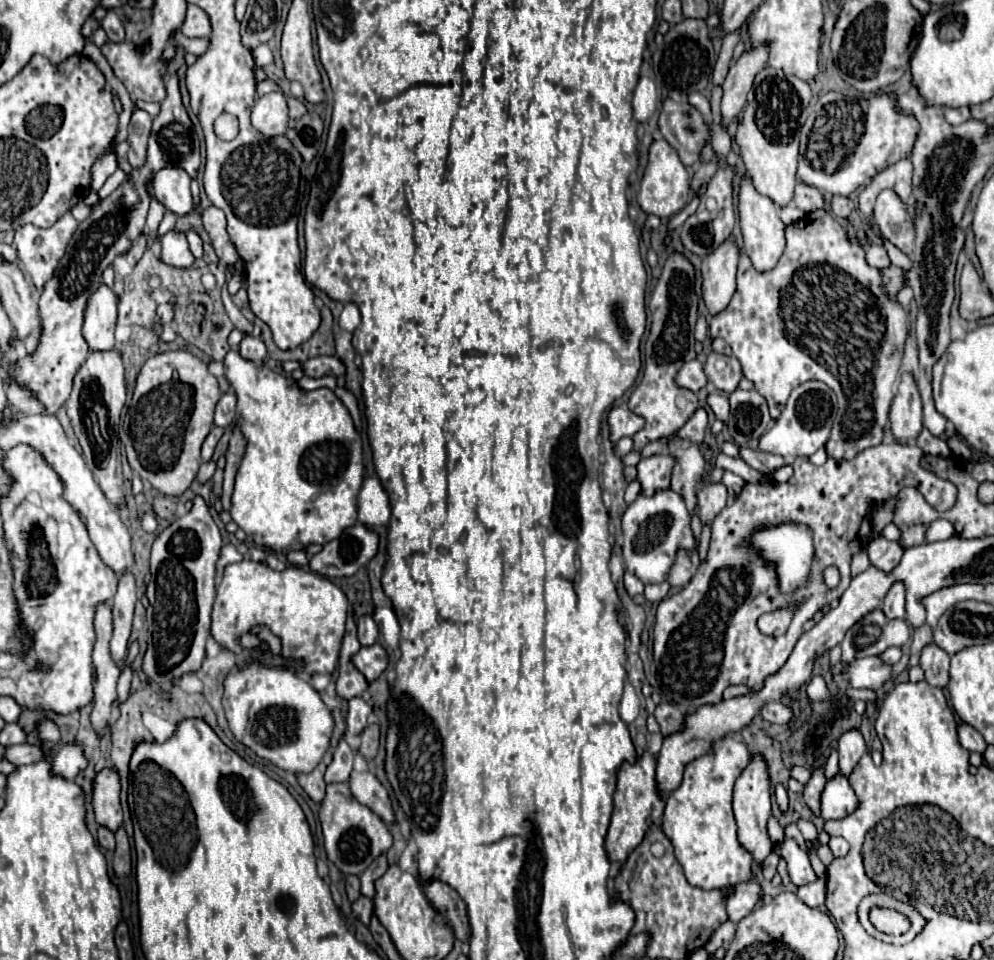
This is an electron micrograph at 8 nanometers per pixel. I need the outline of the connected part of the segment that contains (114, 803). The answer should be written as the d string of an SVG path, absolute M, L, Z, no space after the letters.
M101 769L93 779L93 813L97 823L111 831L123 823L119 793L119 775L113 769Z

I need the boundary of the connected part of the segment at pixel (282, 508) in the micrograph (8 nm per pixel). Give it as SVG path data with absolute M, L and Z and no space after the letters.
M229 349L223 365L225 377L237 395L237 423L247 439L231 497L233 521L247 533L249 541L257 547L269 547L275 553L305 551L313 543L325 545L339 537L343 529L357 523L357 493L363 483L361 437L345 405L331 389L299 389L289 375L247 361L237 349Z

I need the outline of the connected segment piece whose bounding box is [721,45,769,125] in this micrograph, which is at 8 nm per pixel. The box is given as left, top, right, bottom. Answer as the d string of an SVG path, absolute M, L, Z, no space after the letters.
M759 45L747 49L731 65L723 83L723 99L721 99L723 125L729 125L731 119L743 109L745 95L751 89L755 75L767 65L767 59L769 59L769 45Z

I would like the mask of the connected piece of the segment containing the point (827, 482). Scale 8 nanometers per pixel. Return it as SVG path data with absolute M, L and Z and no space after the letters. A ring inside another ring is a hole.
M891 441L891 443L881 443L877 447L865 449L863 453L859 453L859 457L853 457L851 461L843 461L843 459L837 461L829 457L827 463L821 467L809 463L807 457L797 457L795 475L785 483L777 483L777 481L745 483L735 503L731 507L725 507L713 521L713 535L711 535L707 561L697 569L695 577L691 579L687 587L683 587L683 591L671 597L665 597L657 607L655 629L653 629L653 661L657 665L657 681L659 681L661 691L673 703L681 707L699 707L699 705L719 703L723 689L727 685L747 685L749 689L761 689L763 679L767 675L773 675L785 665L797 639L803 633L803 623L811 619L825 603L831 603L833 599L841 597L843 591L847 589L851 581L851 569L849 569L851 557L859 553L861 549L865 549L867 543L871 541L869 535L871 535L871 507L873 505L881 505L893 499L899 489L909 487L909 485L919 489L925 495L927 503L937 507L939 511L947 511L951 509L951 505L955 505L955 497L957 497L955 485L951 485L951 481L939 479L933 473L925 471L919 465L921 457L923 457L923 451L917 445ZM783 521L807 523L815 533L815 559L811 567L809 585L795 591L793 595L779 593L775 575L773 573L769 575L767 565L761 559L745 557L741 551L743 541L741 541L739 529L743 527L747 529L747 525L749 529L753 525L777 525ZM831 565L835 565L841 575L841 581L835 589L829 589L823 583L823 571ZM787 605L795 605L795 615L791 619L787 633L781 637L763 635L757 629L759 615L775 611L775 609L783 609Z

